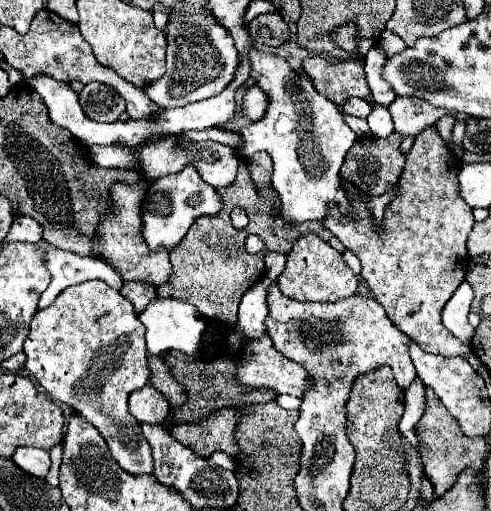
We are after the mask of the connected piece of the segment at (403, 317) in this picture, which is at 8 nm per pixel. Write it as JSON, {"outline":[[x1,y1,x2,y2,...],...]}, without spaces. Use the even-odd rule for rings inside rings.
{"outline":[[426,128,422,134,416,136,412,150,406,154,406,166,400,176,400,192,386,206,380,232,376,232,372,214,366,208,366,204,358,198,354,188,348,186,346,182,344,182,344,190,354,206,352,218,346,218,336,208,330,208,330,214,324,220,324,226,348,250,352,250,360,258,362,278,368,282,374,298,384,306,392,324,400,328,408,338,412,338,424,352,446,356,446,358,454,358,454,356,466,358,466,354,472,354,470,346,464,346,456,336,452,336,444,328,442,316,440,316,444,304,452,298,456,288,464,282,466,266,468,266,466,238,474,226,472,208,466,206,466,202,458,194,458,170,460,170,460,160,454,156,454,152,444,144,444,140,434,128]]}

